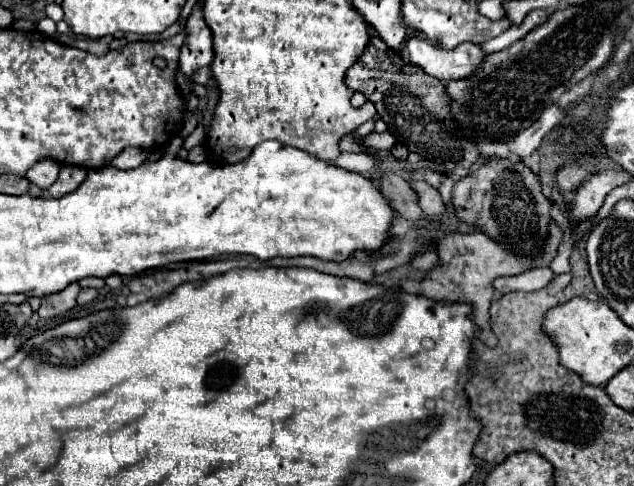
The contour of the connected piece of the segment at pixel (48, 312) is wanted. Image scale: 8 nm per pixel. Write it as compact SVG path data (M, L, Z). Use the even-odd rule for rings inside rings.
M69 284L65 290L61 292L55 292L55 294L47 294L43 296L43 304L41 308L37 310L39 318L53 318L53 316L59 316L67 310L71 310L75 306L75 300L77 300L77 294L79 294L79 284Z

